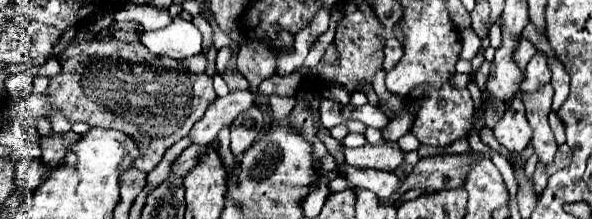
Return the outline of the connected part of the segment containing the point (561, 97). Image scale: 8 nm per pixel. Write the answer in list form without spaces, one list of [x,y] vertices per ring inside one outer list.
[[[539,52],[547,58],[547,64],[551,66],[551,86],[555,88],[555,96],[553,96],[553,110],[559,110],[559,106],[567,100],[569,96],[569,74],[563,68],[563,64],[559,60],[555,60],[553,56],[547,56],[545,52]]]

